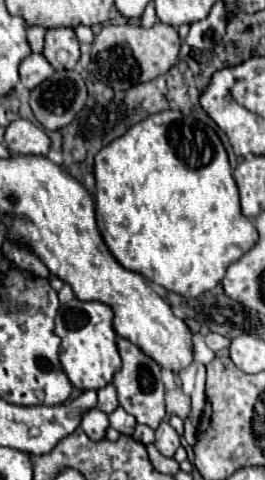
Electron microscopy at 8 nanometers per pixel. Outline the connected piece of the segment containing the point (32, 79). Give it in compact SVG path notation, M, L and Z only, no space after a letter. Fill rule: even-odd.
M31 53L19 65L19 77L21 77L21 83L25 85L25 89L37 87L41 81L51 77L51 73L53 73L53 67L41 53Z

